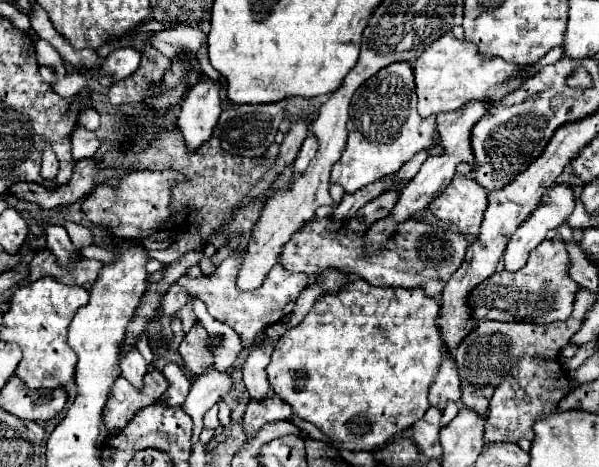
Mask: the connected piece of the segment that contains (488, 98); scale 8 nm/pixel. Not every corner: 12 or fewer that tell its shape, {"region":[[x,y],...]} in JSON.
{"region":[[452,33],[412,63],[420,117],[500,103],[530,69],[484,57]]}

